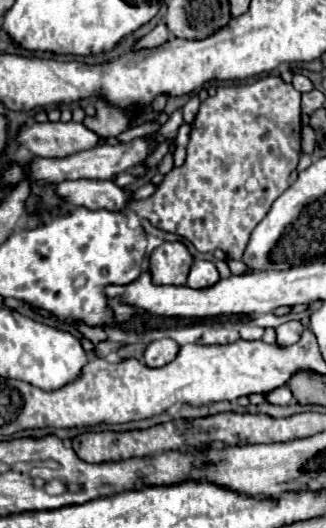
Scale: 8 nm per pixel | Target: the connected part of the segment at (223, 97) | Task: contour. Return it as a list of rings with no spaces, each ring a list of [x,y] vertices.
[[[263,77],[251,85],[219,87],[213,97],[207,97],[201,103],[191,125],[185,163],[181,167],[173,167],[151,197],[133,201],[129,207],[137,215],[147,217],[153,227],[185,237],[201,253],[221,249],[227,257],[241,259],[251,231],[267,215],[273,201],[289,187],[289,175],[297,169],[301,155],[299,101],[301,93],[281,77]]]

